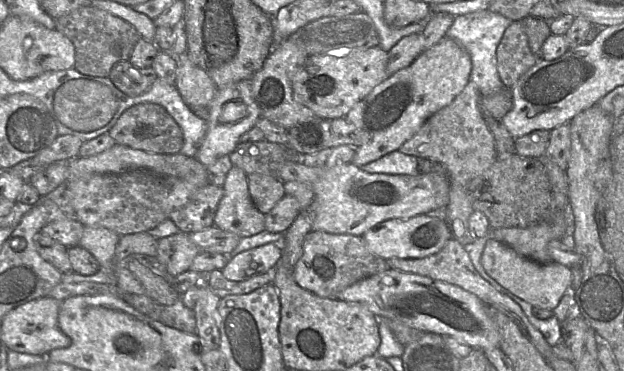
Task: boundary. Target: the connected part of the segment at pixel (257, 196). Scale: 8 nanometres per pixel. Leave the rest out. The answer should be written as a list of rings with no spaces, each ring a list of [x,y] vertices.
[[[250,174],[247,175],[248,189],[256,208],[267,214],[284,197],[284,183],[278,177]]]

